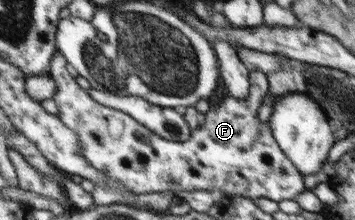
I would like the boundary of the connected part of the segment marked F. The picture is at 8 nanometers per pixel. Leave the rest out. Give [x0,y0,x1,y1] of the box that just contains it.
[50,50,307,203]

